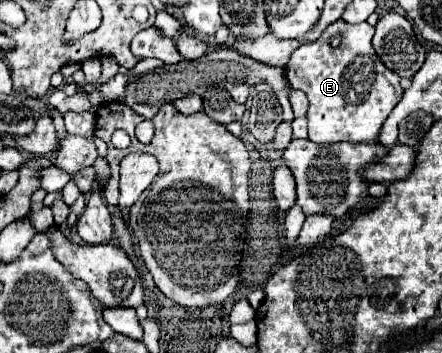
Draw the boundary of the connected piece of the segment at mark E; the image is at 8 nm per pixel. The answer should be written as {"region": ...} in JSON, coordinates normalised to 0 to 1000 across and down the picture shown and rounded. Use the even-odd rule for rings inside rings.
{"region":[[[774,51],[751,62],[719,113],[697,119],[697,125],[679,125],[665,153],[656,159],[652,181],[647,181],[647,221],[656,227],[661,249],[683,255],[697,283],[697,391],[719,402],[719,408],[742,408],[742,402],[851,402],[864,368],[869,340],[878,334],[878,323],[887,317],[887,306],[900,295],[900,283],[910,278],[914,255],[905,244],[905,215],[891,210],[887,198],[878,198],[855,164],[851,147],[837,125],[846,102],[846,74],[837,74],[833,62],[814,62],[814,68],[787,68]],[[769,96],[774,102],[774,125],[765,136],[751,136],[742,125],[742,113],[751,102]]]}

